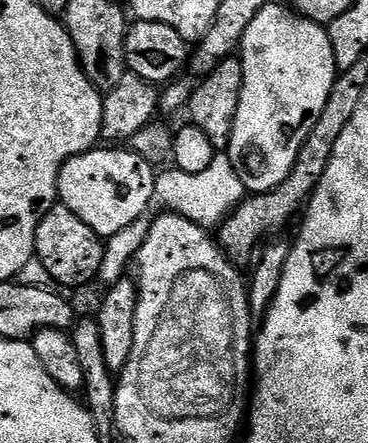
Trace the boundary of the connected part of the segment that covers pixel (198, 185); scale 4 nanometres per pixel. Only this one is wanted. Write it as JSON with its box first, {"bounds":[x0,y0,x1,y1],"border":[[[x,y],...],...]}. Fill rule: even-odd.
{"bounds":[103,152,248,276],"border":[[[225,152],[216,153],[213,164],[201,172],[181,172],[174,168],[155,175],[155,187],[153,196],[149,200],[147,210],[129,224],[129,228],[121,228],[112,238],[106,239],[103,251],[103,270],[112,270],[115,276],[123,276],[128,273],[127,265],[132,265],[133,259],[138,255],[141,244],[145,244],[145,236],[149,236],[149,228],[160,214],[180,214],[193,224],[204,228],[218,228],[223,221],[231,217],[231,213],[236,210],[248,197],[245,184],[241,184],[241,176],[237,176],[237,168],[233,168],[231,157]]]}

